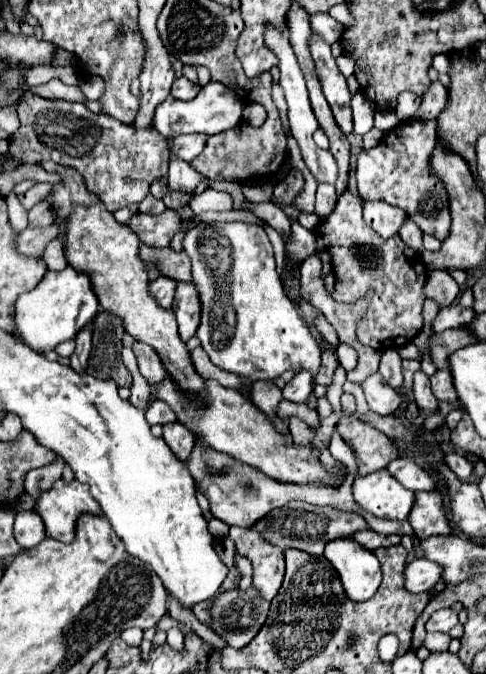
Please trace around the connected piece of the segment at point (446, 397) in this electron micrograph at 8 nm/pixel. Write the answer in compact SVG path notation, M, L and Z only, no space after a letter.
M444 369L444 371L436 371L432 377L432 391L436 395L438 401L456 401L458 399L458 393L454 389L454 383L452 383L452 373L450 369Z

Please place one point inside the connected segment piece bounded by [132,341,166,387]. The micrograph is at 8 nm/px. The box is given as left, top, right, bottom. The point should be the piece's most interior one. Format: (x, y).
(149, 364)

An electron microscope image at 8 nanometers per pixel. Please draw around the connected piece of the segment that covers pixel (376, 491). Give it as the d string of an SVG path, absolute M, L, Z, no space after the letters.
M386 469L366 477L356 477L352 493L360 507L366 507L366 511L380 519L404 521L416 501L414 491L398 483L398 479L392 477Z

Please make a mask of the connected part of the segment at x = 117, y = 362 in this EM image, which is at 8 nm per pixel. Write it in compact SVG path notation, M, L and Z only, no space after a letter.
M98 313L94 317L94 337L92 351L88 357L86 373L96 379L112 379L118 387L130 387L132 375L122 363L122 337L124 327L120 319L108 313Z

